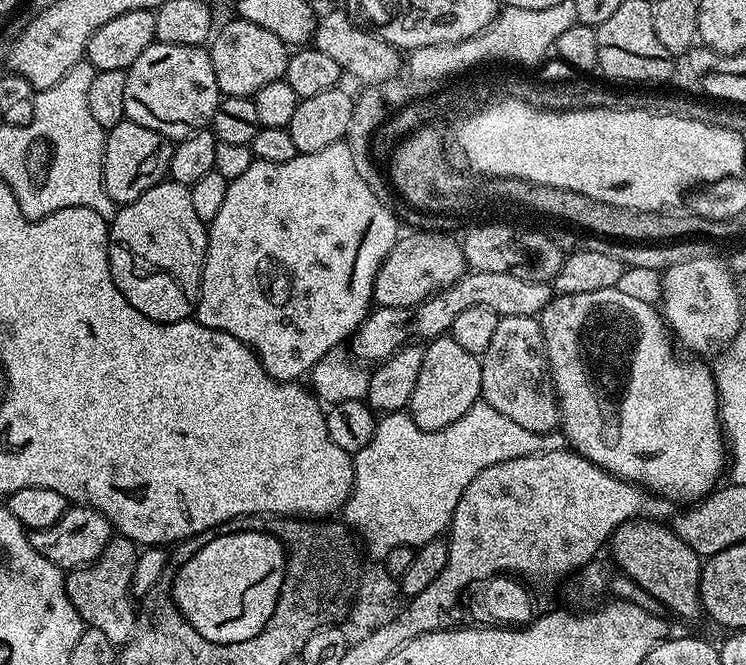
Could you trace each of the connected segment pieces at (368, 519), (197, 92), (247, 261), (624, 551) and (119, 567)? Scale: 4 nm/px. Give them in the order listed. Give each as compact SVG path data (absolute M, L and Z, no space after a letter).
M483 402L470 406L470 410L466 410L466 414L458 418L458 422L437 432L418 428L407 411L381 415L374 430L374 438L370 438L370 442L366 442L366 446L355 453L356 477L352 483L352 493L342 509L342 516L345 516L343 519L362 544L364 539L365 546L377 554L394 550L394 546L429 544L449 531L458 498L462 498L466 486L474 482L478 473L498 462L541 451L545 447L544 440L541 433L526 430L518 426L518 422L510 422L506 414L498 414L494 406Z
M154 42L138 54L126 71L124 115L138 122L138 126L146 126L173 142L179 142L211 125L222 93L218 78L214 78L212 54L207 47Z
M347 143L331 144L326 150L318 150L314 154L305 152L290 158L290 162L266 162L253 159L252 164L239 178L228 181L226 198L222 201L217 216L207 225L208 249L204 255L204 273L200 275L200 298L196 301L194 318L202 326L210 326L214 330L222 330L255 352L269 376L275 380L299 381L307 377L311 368L323 356L333 349L339 349L344 340L347 341L352 333L359 328L361 322L368 317L374 301L374 278L390 250L398 239L396 232L396 216L384 205L385 201L362 182L362 174L354 170L354 154L350 154Z
M644 519L628 520L616 528L610 541L611 559L623 575L638 582L654 598L664 603L673 617L676 615L684 620L692 620L702 612L701 557L694 550L690 550L690 546L686 546L686 542L682 542L682 538L678 538L678 534L674 534L667 523L655 524L652 520Z
M116 534L96 561L82 568L71 569L64 578L66 594L85 625L102 630L102 634L106 634L106 638L110 638L110 642L117 646L127 644L136 633L138 607L132 594L132 579L137 555L138 546L134 541Z

